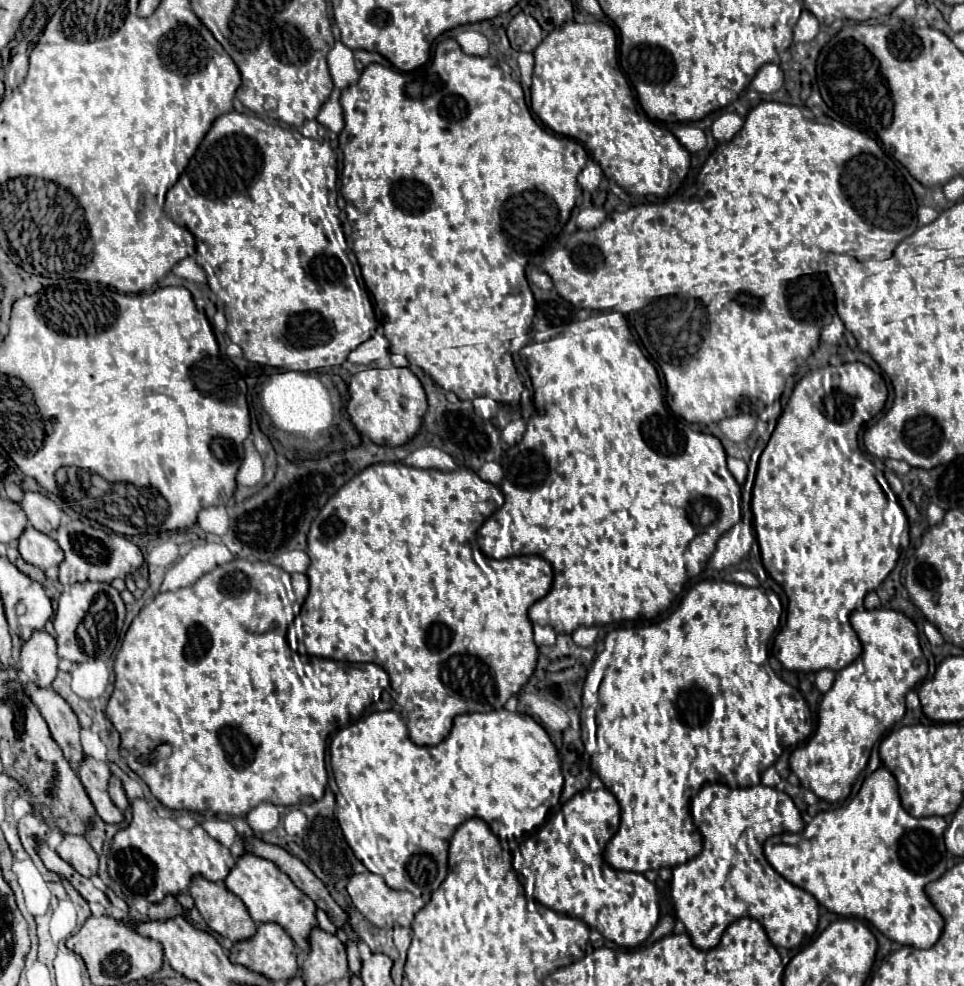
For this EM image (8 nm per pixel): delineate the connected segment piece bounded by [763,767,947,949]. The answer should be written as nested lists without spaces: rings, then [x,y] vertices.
[[[879,767],[865,781],[861,791],[839,809],[821,811],[805,827],[803,833],[781,833],[765,841],[765,857],[771,867],[791,881],[793,885],[811,893],[823,907],[837,915],[859,917],[877,927],[885,937],[901,945],[911,945],[917,949],[933,947],[943,931],[943,917],[925,893],[925,885],[939,879],[945,867],[945,843],[943,831],[947,823],[943,817],[913,817],[899,801],[897,781],[893,773]]]

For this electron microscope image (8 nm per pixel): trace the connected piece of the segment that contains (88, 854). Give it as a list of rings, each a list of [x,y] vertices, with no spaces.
[[[65,835],[65,839],[55,851],[81,875],[91,877],[97,873],[97,865],[99,865],[97,853],[91,849],[89,841],[83,835]]]

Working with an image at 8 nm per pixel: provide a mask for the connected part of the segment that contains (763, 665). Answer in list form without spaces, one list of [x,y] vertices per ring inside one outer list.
[[[699,581],[693,585],[687,595],[681,599],[679,607],[663,621],[651,623],[645,627],[621,627],[612,630],[604,639],[603,651],[611,653],[609,665],[603,673],[603,679],[597,689],[599,697],[599,707],[595,709],[593,717],[583,717],[583,690],[582,690],[582,710],[581,710],[581,739],[584,743],[585,752],[589,755],[592,769],[597,771],[605,787],[617,797],[621,805],[621,825],[615,837],[607,843],[605,847],[605,861],[621,871],[637,871],[645,873],[649,869],[663,869],[663,867],[677,867],[693,857],[697,857],[703,849],[703,837],[699,829],[693,823],[691,817],[691,799],[699,793],[699,789],[705,783],[713,783],[719,779],[717,773],[721,773],[721,781],[731,787],[751,787],[761,781],[761,773],[771,767],[777,757],[783,753],[785,747],[797,745],[801,741],[807,741],[813,733],[811,725],[811,715],[809,707],[804,697],[797,689],[783,681],[780,676],[771,669],[769,664],[768,643],[775,637],[772,636],[781,631],[786,625],[786,621],[779,621],[783,613],[783,606],[779,596],[766,591],[762,587],[745,587],[737,583],[727,583],[727,581]]]

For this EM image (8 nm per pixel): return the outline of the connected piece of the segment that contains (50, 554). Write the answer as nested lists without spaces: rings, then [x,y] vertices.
[[[27,525],[19,537],[19,553],[27,563],[33,563],[43,571],[63,561],[63,551],[59,549],[57,541],[37,531],[33,525]]]

